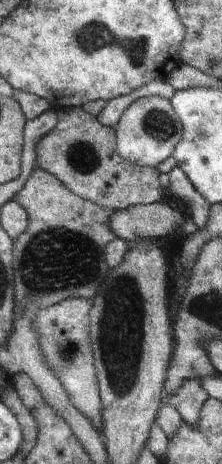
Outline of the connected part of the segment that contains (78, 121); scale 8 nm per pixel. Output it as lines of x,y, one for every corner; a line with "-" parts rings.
80,106
54,111
57,115
56,127
36,144
39,169
53,174
68,190
100,205
109,213
162,201
164,189
158,170
124,160
116,150
114,127
100,124
96,116
86,113

